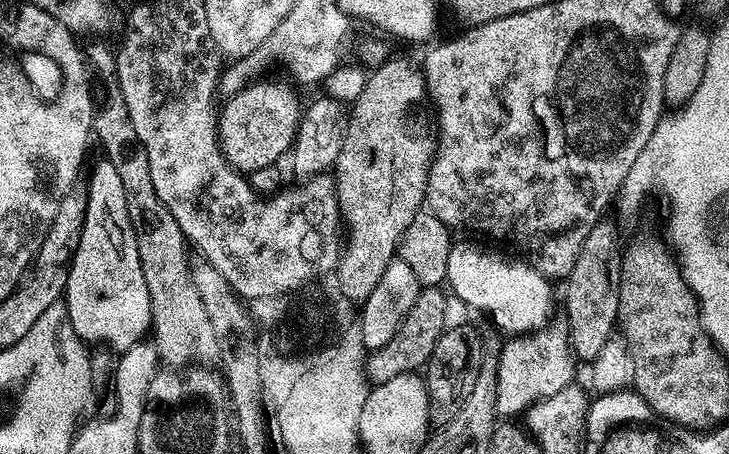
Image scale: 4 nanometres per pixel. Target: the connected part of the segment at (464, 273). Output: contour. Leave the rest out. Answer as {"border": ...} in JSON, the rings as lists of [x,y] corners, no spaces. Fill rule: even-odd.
{"border":[[[453,243],[448,259],[447,287],[451,295],[462,298],[473,313],[485,312],[498,327],[508,334],[536,334],[552,316],[552,288],[547,276],[534,270],[523,259],[511,260],[500,252],[483,252],[476,244]]]}

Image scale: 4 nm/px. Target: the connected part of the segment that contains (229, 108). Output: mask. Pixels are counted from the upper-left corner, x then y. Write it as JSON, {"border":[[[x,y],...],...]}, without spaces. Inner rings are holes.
{"border":[[[257,78],[247,84],[241,92],[231,93],[228,101],[223,101],[218,112],[220,126],[220,149],[224,157],[232,163],[232,167],[241,174],[253,174],[271,169],[279,165],[280,159],[289,155],[290,149],[296,143],[296,132],[300,128],[302,103],[300,96],[284,80],[264,80]]]}

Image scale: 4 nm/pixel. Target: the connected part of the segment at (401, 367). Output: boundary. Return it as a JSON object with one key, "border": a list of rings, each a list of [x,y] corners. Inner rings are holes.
{"border":[[[421,287],[420,297],[414,302],[410,314],[400,324],[394,338],[367,357],[366,371],[373,385],[390,382],[390,378],[398,378],[398,374],[420,372],[427,365],[430,354],[434,354],[434,346],[438,346],[438,338],[446,327],[447,302],[448,296],[443,287]]]}

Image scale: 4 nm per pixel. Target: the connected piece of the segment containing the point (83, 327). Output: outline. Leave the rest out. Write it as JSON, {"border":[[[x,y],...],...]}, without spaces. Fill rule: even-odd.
{"border":[[[100,158],[97,163],[95,162],[91,165],[90,170],[96,174],[96,180],[93,180],[89,176],[86,180],[86,186],[92,189],[92,197],[87,199],[88,205],[86,206],[85,212],[85,224],[82,226],[81,242],[79,242],[76,252],[72,255],[72,263],[68,266],[68,284],[65,286],[63,299],[68,306],[70,322],[85,345],[93,346],[92,344],[105,344],[106,347],[113,348],[113,353],[119,354],[127,350],[130,346],[134,346],[139,340],[145,339],[146,333],[153,325],[150,294],[146,290],[146,278],[142,278],[142,262],[138,258],[138,242],[134,238],[134,226],[130,226],[130,214],[126,210],[126,190],[123,192],[96,192],[96,184],[100,184],[100,176],[116,176],[118,173],[118,170],[108,168],[109,165],[110,161],[108,161],[107,158]]]}

